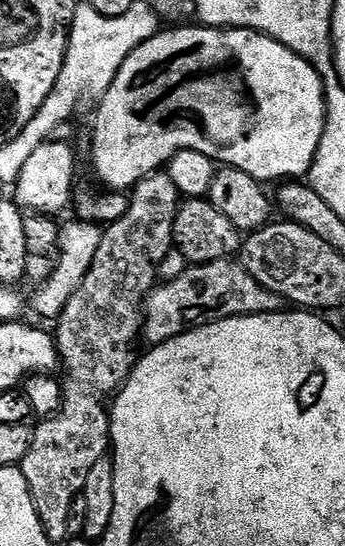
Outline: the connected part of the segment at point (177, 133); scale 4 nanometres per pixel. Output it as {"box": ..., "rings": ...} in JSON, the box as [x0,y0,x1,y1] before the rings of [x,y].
{"box":[91,25,327,193],"rings":[[[194,25],[195,27],[175,27],[172,31],[160,30],[149,41],[145,41],[121,65],[113,85],[109,85],[107,92],[98,100],[99,112],[95,115],[95,132],[91,135],[91,163],[95,166],[95,175],[104,183],[104,188],[115,193],[127,193],[136,187],[146,175],[154,175],[162,165],[170,161],[178,151],[196,151],[205,153],[205,157],[215,160],[216,164],[223,167],[236,167],[253,178],[266,181],[266,179],[279,179],[278,181],[295,181],[306,176],[315,164],[315,154],[321,145],[321,137],[325,133],[327,124],[327,102],[323,92],[323,79],[313,69],[305,57],[293,53],[281,41],[259,31],[248,31],[246,27],[209,27]]]}

